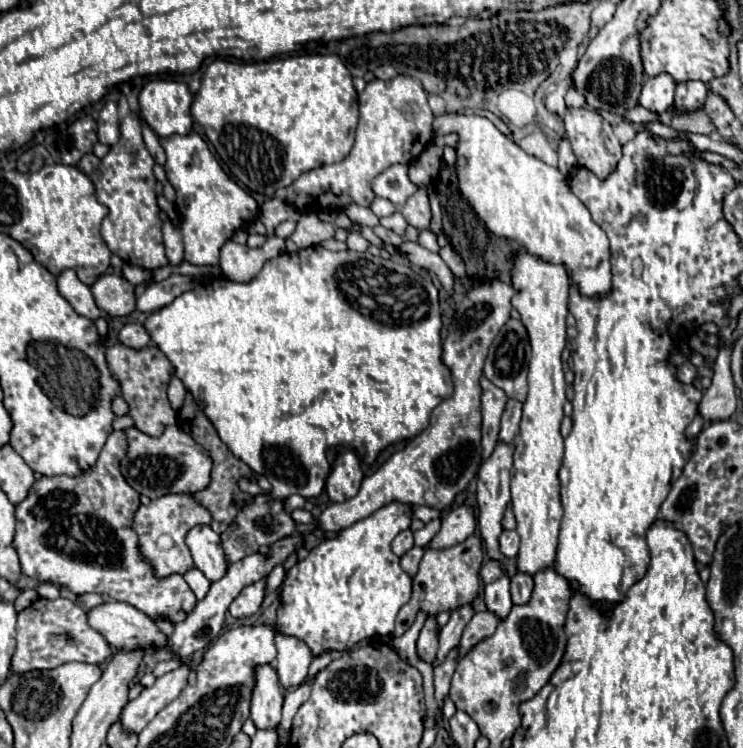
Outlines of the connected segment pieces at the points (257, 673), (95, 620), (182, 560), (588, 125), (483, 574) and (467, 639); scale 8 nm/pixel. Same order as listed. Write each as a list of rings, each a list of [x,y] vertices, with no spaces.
[[[260,664],[254,668],[254,690],[250,700],[250,718],[256,728],[274,728],[280,724],[282,710],[282,686],[278,682],[278,674],[272,664]]]
[[[110,600],[90,608],[88,624],[118,650],[166,646],[166,636],[156,628],[152,618],[126,602]]]
[[[168,494],[152,500],[148,506],[140,506],[134,516],[134,528],[140,538],[140,546],[144,556],[154,566],[156,576],[170,576],[172,572],[184,574],[188,568],[194,568],[188,546],[184,544],[184,536],[188,528],[196,524],[210,524],[212,516],[196,504],[196,500],[188,500],[188,494]]]
[[[568,108],[564,114],[564,128],[566,128],[566,138],[570,140],[572,150],[578,158],[578,164],[596,172],[596,176],[608,176],[608,172],[612,172],[612,168],[618,164],[622,156],[622,146],[614,136],[612,126],[594,110]]]
[[[486,560],[484,564],[482,564],[482,570],[480,570],[480,578],[484,580],[484,584],[488,584],[488,582],[494,582],[494,580],[498,580],[500,576],[502,576],[502,570],[500,570],[500,560]]]
[[[490,610],[476,612],[468,622],[468,626],[464,628],[460,640],[460,658],[464,656],[464,652],[468,652],[468,648],[472,648],[472,644],[478,644],[480,640],[484,640],[484,636],[490,636],[496,630],[496,626],[498,626],[498,616],[494,612]]]

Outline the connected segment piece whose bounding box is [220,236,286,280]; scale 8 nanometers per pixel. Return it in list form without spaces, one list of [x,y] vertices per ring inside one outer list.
[[[268,236],[262,248],[248,248],[228,240],[220,250],[220,266],[224,276],[230,280],[252,280],[262,264],[286,250],[284,240],[276,236]]]

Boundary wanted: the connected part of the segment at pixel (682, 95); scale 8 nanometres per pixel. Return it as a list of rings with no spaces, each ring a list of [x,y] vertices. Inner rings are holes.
[[[680,82],[676,86],[674,104],[682,112],[692,112],[692,110],[698,110],[698,108],[704,106],[706,94],[708,94],[708,88],[706,88],[704,82]]]

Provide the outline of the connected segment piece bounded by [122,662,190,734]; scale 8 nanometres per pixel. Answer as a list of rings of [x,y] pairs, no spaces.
[[[182,662],[180,668],[160,676],[152,688],[142,690],[142,694],[128,702],[122,710],[122,726],[128,732],[140,732],[146,724],[164,708],[168,706],[186,686],[190,674],[190,662]]]

